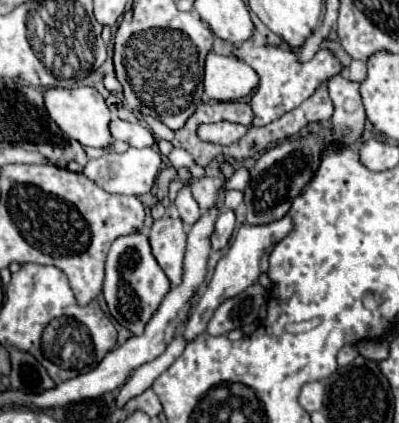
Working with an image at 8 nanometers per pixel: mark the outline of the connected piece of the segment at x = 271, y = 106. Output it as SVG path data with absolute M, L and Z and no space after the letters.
M249 39L237 47L235 55L245 63L249 63L259 75L259 87L251 99L251 107L255 113L253 125L257 127L263 127L283 117L287 111L299 107L305 99L309 99L315 93L315 89L323 81L327 81L331 75L337 75L341 71L341 63L325 49L319 49L311 61L299 63L295 51L281 49L281 47L255 47L251 45L251 39Z

